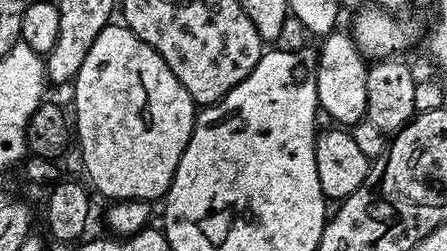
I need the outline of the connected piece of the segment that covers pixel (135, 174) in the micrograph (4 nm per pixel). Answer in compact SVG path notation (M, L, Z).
M108 26L100 33L100 37L96 37L96 41L92 41L92 49L88 49L88 57L84 57L80 73L76 73L72 90L72 123L76 128L76 143L78 139L78 147L82 150L82 163L90 178L89 186L95 192L98 190L106 201L161 200L172 185L172 177L176 177L176 165L180 165L184 149L188 149L196 114L194 99L188 89L176 81L176 73L164 65L164 57L140 41L140 37L136 37L136 33L126 26Z

